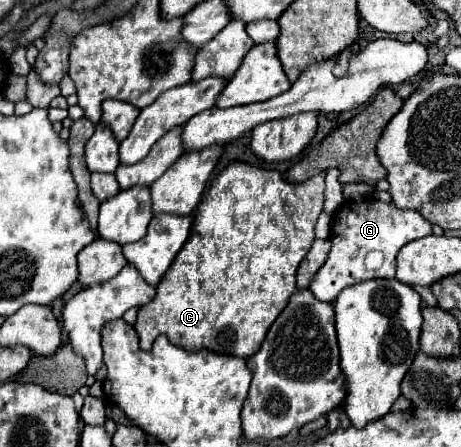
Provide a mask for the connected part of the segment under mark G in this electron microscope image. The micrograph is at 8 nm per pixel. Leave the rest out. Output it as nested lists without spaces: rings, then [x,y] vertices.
[[[361,200],[345,202],[333,220],[331,252],[323,268],[315,274],[309,290],[317,300],[333,302],[347,286],[371,278],[395,278],[395,256],[411,240],[431,234],[431,224],[417,210],[401,210],[393,202]]]

